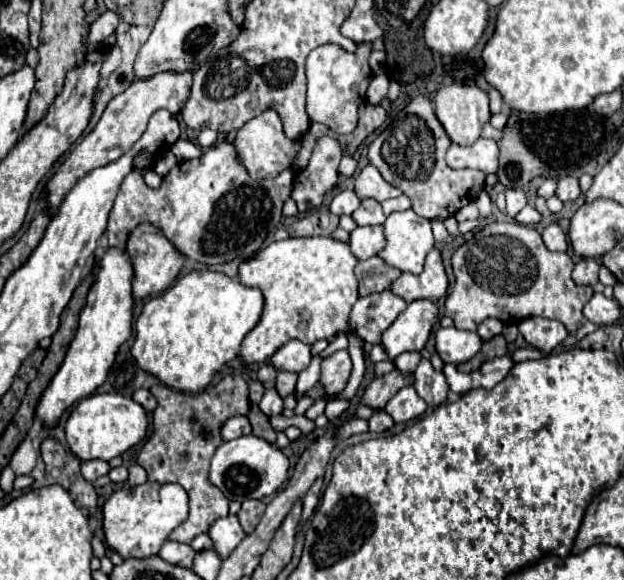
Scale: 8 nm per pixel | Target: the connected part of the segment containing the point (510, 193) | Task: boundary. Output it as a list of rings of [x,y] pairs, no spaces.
[[[507,189],[505,195],[507,195],[507,207],[505,207],[505,211],[507,211],[509,217],[515,217],[527,205],[525,193],[521,189]]]

